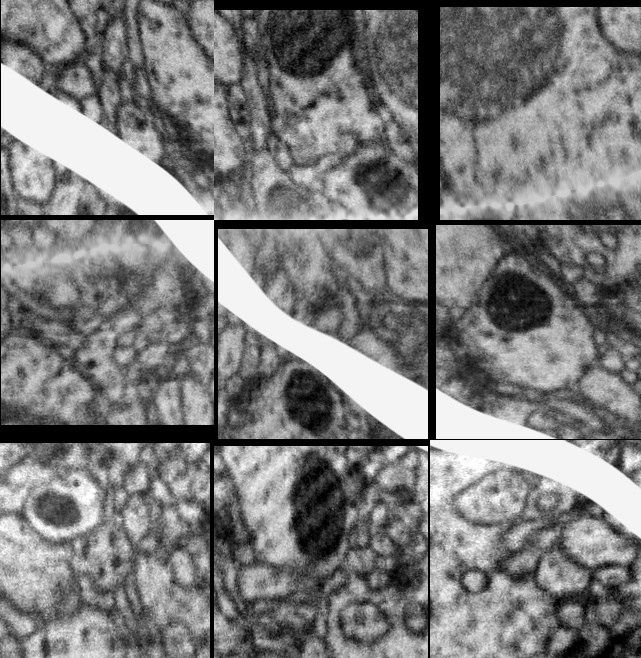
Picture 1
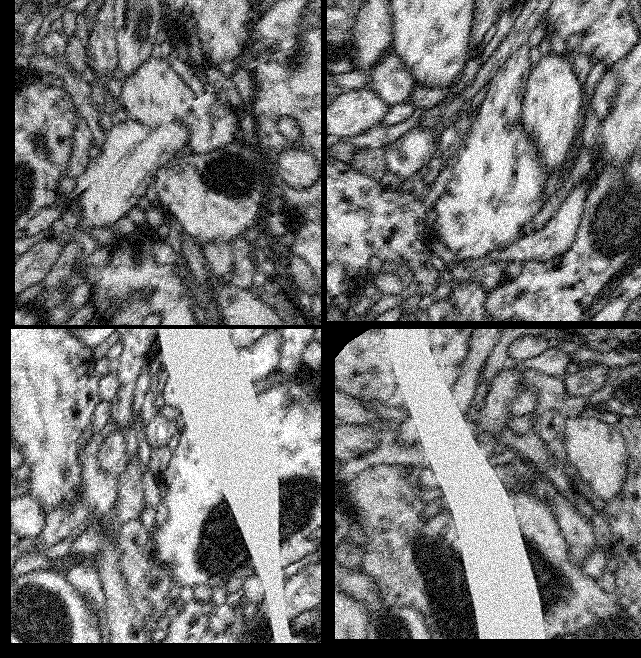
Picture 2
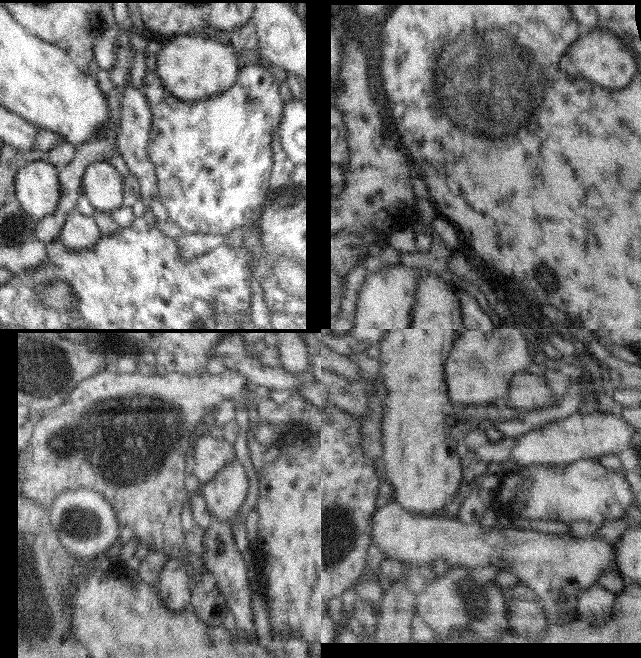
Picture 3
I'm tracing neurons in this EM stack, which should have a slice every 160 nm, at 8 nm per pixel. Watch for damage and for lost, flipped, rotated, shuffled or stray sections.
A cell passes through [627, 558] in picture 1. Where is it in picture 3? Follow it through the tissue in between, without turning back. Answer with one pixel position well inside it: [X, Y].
[556, 566]

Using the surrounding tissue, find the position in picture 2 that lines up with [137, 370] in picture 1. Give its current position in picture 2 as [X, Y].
[601, 591]

